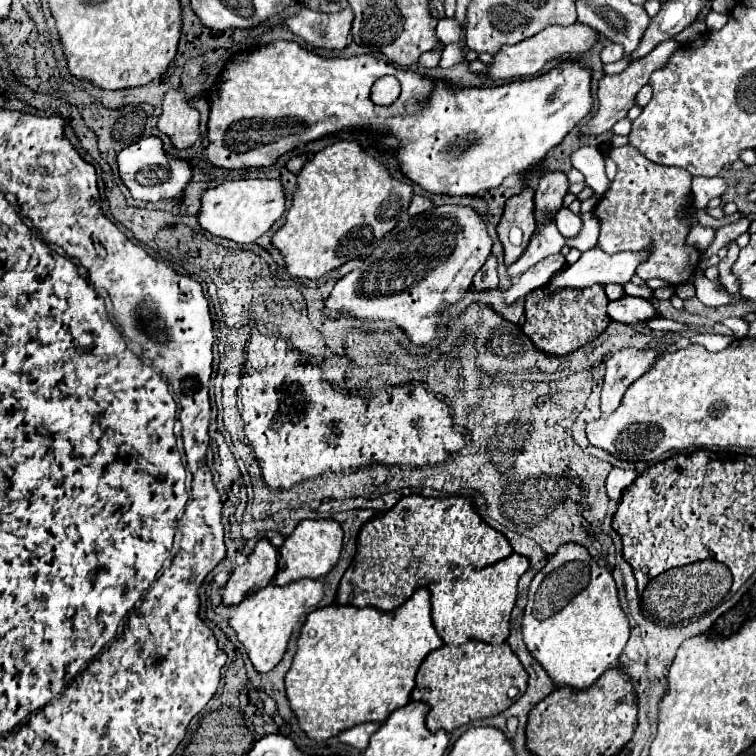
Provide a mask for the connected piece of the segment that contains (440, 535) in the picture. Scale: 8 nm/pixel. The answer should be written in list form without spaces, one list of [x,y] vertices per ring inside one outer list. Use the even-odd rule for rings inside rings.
[[[418,494],[404,496],[394,508],[384,514],[374,516],[364,524],[356,544],[354,570],[346,570],[336,602],[348,606],[374,606],[378,610],[394,610],[404,604],[414,590],[420,586],[428,586],[434,580],[454,580],[459,578],[468,567],[483,568],[496,564],[498,560],[512,554],[512,546],[508,538],[488,526],[478,514],[470,496],[446,496],[446,498],[424,498]]]

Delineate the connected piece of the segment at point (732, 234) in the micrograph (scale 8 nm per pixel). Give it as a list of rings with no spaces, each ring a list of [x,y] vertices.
[[[740,218],[738,222],[728,224],[728,226],[722,226],[720,230],[716,230],[716,238],[714,238],[714,242],[708,246],[708,250],[706,250],[706,260],[708,260],[712,254],[716,254],[720,246],[724,246],[724,244],[728,244],[728,242],[734,242],[734,240],[736,240],[740,234],[744,234],[748,228],[750,228],[750,220],[748,220],[748,218]]]

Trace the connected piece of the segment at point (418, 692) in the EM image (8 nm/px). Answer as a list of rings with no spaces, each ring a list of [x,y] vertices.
[[[466,640],[464,644],[444,644],[430,652],[418,668],[416,688],[412,700],[426,702],[430,712],[426,716],[428,730],[452,732],[472,720],[488,718],[502,712],[516,702],[528,688],[528,674],[506,642],[486,644],[480,640]]]

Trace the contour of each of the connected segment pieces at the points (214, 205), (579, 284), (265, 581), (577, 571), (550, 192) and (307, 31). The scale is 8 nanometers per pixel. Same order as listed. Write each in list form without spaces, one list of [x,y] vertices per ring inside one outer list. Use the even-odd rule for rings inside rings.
[[[246,178],[224,182],[202,194],[202,210],[198,222],[204,230],[214,236],[234,240],[238,244],[256,242],[264,232],[272,228],[276,220],[282,218],[286,210],[286,194],[280,180],[272,178]]]
[[[594,246],[586,250],[578,262],[570,264],[566,270],[556,274],[548,282],[546,292],[558,288],[588,288],[592,284],[628,284],[636,274],[636,268],[648,260],[652,248],[640,252],[616,252],[606,254],[602,248]]]
[[[262,538],[258,540],[254,552],[248,556],[248,562],[234,568],[234,572],[230,574],[222,592],[222,602],[226,606],[240,604],[252,592],[258,592],[260,588],[268,586],[276,572],[278,548],[272,546],[268,538]]]
[[[570,542],[560,546],[558,552],[548,558],[548,564],[532,578],[522,620],[522,636],[532,656],[544,666],[556,684],[580,690],[592,686],[608,668],[616,666],[618,656],[630,638],[630,624],[620,608],[618,588],[610,570],[592,560],[588,550],[580,544]]]
[[[544,172],[540,176],[540,184],[538,184],[536,196],[534,196],[536,222],[540,222],[548,214],[560,210],[566,192],[568,192],[568,180],[566,180],[564,172]]]
[[[300,10],[296,16],[288,18],[284,26],[300,36],[304,42],[312,44],[314,48],[324,50],[344,50],[348,46],[348,36],[352,30],[352,10],[340,10],[334,14],[314,12],[314,10]]]

